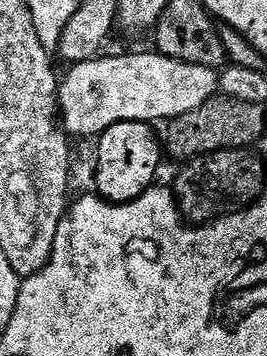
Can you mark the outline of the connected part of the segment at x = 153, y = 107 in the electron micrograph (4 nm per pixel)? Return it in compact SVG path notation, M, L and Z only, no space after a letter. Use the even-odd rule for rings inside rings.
M159 53L152 55L108 55L105 59L93 57L84 63L73 63L67 69L68 76L58 83L58 115L62 126L69 136L100 136L110 125L122 121L152 123L156 119L171 121L190 109L198 109L207 99L213 98L218 91L218 75L213 68L190 65L171 59Z

